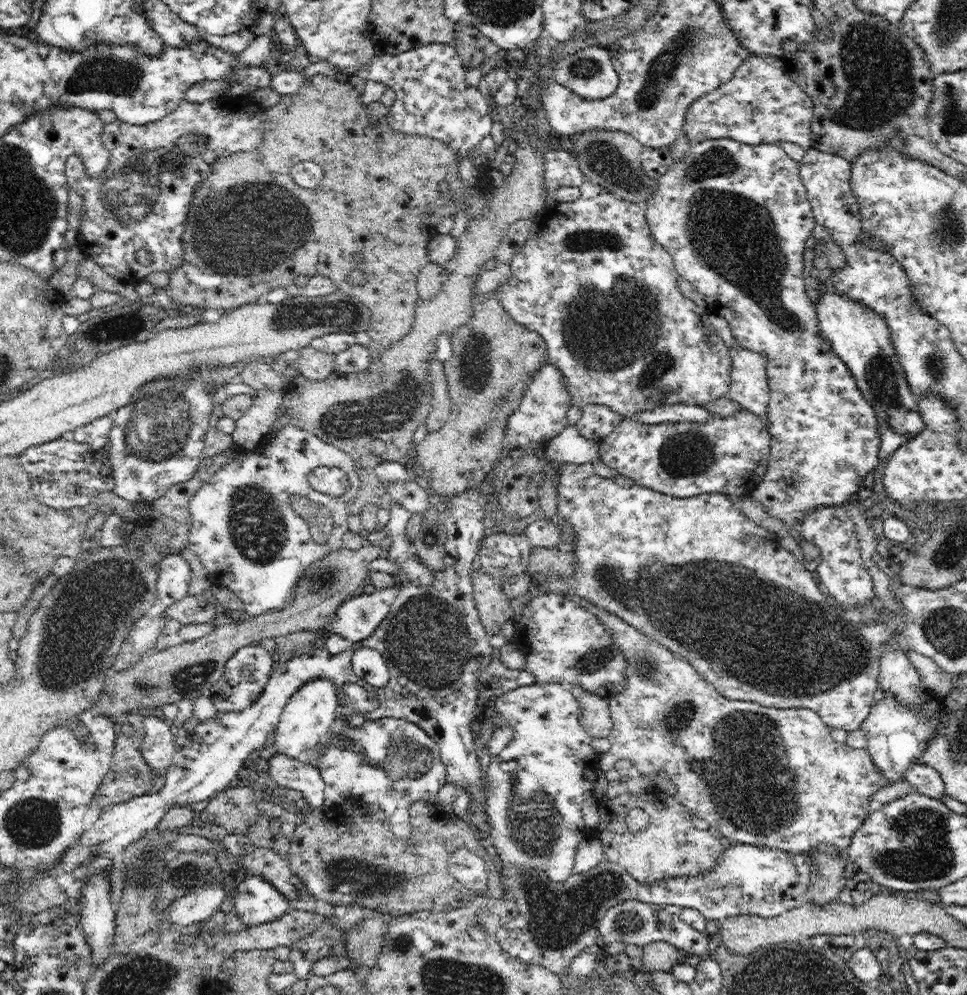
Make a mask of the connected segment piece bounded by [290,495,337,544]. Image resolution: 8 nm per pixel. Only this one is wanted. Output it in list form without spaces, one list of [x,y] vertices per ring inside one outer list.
[[[290,496],[291,508],[308,524],[312,540],[318,544],[325,544],[334,530],[337,514],[324,505],[304,497]]]

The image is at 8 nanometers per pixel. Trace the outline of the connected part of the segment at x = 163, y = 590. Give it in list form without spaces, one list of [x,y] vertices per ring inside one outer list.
[[[180,552],[167,554],[158,568],[157,598],[169,607],[188,595],[188,584],[193,573]]]

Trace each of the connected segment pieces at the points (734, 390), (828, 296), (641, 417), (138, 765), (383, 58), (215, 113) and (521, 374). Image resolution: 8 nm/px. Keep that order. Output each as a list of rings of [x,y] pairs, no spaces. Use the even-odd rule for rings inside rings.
[[[738,345],[729,348],[732,357],[732,382],[729,396],[742,409],[760,417],[764,428],[769,428],[768,403],[770,386],[766,378],[766,358],[752,350]]]
[[[836,289],[826,291],[815,306],[820,337],[830,341],[832,351],[844,362],[864,399],[872,405],[880,437],[878,460],[888,458],[924,428],[918,399],[908,385],[903,367],[890,338],[886,319],[868,306],[852,301]]]
[[[684,403],[665,404],[654,410],[643,410],[634,417],[640,423],[645,424],[662,424],[678,422],[708,422],[712,418],[709,410],[702,405],[688,405]]]
[[[138,715],[132,717],[127,716],[120,719],[120,721],[122,724],[130,722],[134,731],[129,735],[122,732],[116,734],[113,757],[108,774],[104,776],[100,786],[98,786],[98,790],[96,790],[96,794],[94,794],[97,806],[101,809],[109,808],[119,802],[124,802],[131,798],[148,793],[148,790],[150,790],[150,787],[152,786],[152,780],[155,777],[153,770],[148,766],[146,761],[144,761],[142,751],[140,751],[140,744],[142,744],[142,738],[145,736],[145,726],[142,723],[143,718]],[[131,768],[137,771],[135,775],[130,773]]]
[[[433,42],[397,55],[377,53],[357,75],[385,84],[395,92],[395,100],[386,114],[392,131],[448,143],[460,162],[490,134],[494,121],[492,104],[484,99],[478,87],[468,85],[466,72],[467,68],[452,45]]]
[[[215,98],[203,103],[191,103],[183,99],[176,110],[156,122],[133,125],[117,118],[112,123],[103,124],[100,142],[109,152],[111,160],[102,176],[88,175],[84,160],[76,154],[69,156],[64,166],[69,188],[82,196],[85,204],[77,238],[77,246],[84,248],[85,258],[94,260],[116,280],[133,286],[137,281],[143,281],[151,272],[171,273],[176,267],[180,267],[185,255],[182,246],[184,222],[196,186],[211,173],[219,160],[228,155],[254,150],[262,142],[264,114],[264,107],[252,106],[247,98],[235,101],[230,98],[222,104]],[[138,250],[148,250],[152,253],[150,265],[138,263],[134,255]]]
[[[499,288],[486,294],[473,296],[472,318],[460,326],[451,336],[452,357],[444,362],[447,388],[452,404],[452,413],[442,430],[428,434],[418,446],[412,463],[422,466],[428,475],[427,482],[432,490],[443,499],[480,486],[499,462],[501,450],[506,445],[505,436],[508,418],[520,406],[524,392],[533,375],[549,360],[545,340],[532,329],[513,320],[500,304]]]

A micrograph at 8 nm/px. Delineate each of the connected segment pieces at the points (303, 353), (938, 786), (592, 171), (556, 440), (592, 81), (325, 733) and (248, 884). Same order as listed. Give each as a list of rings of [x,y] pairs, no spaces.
[[[308,346],[300,350],[300,356],[298,372],[300,377],[308,381],[324,381],[335,372],[336,355],[326,354]]]
[[[922,760],[915,762],[904,773],[907,780],[918,793],[930,798],[940,799],[945,794],[945,784],[940,773]]]
[[[604,129],[586,130],[566,140],[565,145],[576,156],[576,163],[588,180],[630,202],[643,204],[654,192],[658,181],[650,178],[640,163],[643,144],[631,134]]]
[[[574,425],[564,428],[544,448],[547,460],[554,465],[560,463],[592,463],[595,470],[602,470],[602,461],[598,453],[599,441],[586,439],[579,434]]]
[[[592,45],[574,54],[567,54],[552,60],[551,74],[562,86],[573,90],[588,101],[598,101],[611,94],[618,88],[619,76],[605,47]]]
[[[312,678],[288,699],[284,705],[282,716],[275,728],[273,746],[276,753],[290,758],[303,758],[316,745],[324,742],[330,736],[330,724],[338,719],[339,700],[337,688],[327,678]]]
[[[256,875],[241,877],[240,885],[234,891],[234,911],[240,917],[244,926],[256,926],[266,924],[284,917],[290,911],[289,902],[286,897],[272,883],[266,882],[264,878]]]

